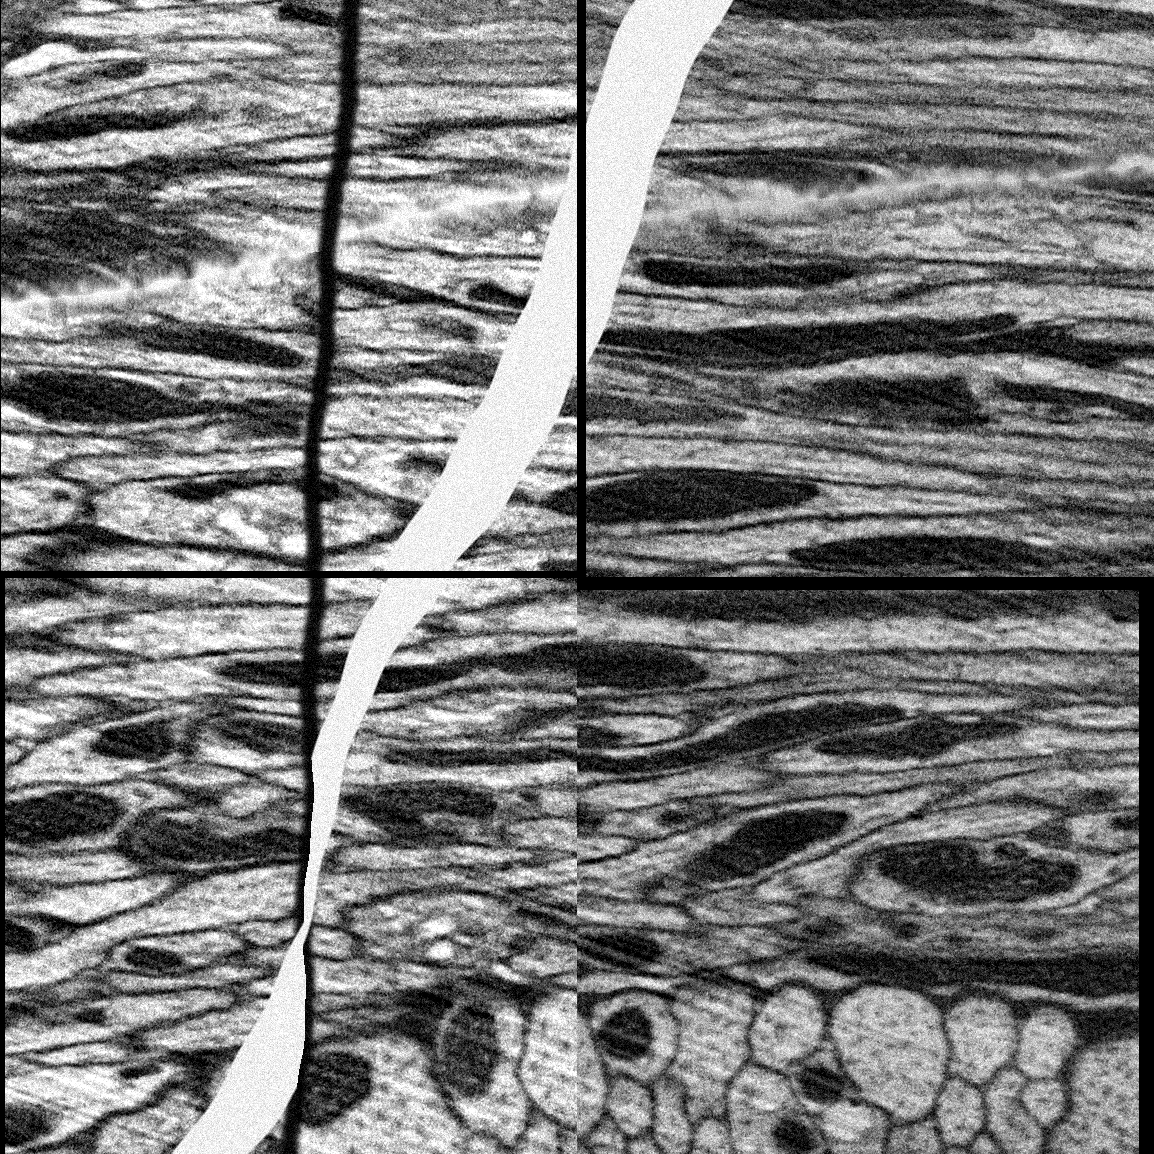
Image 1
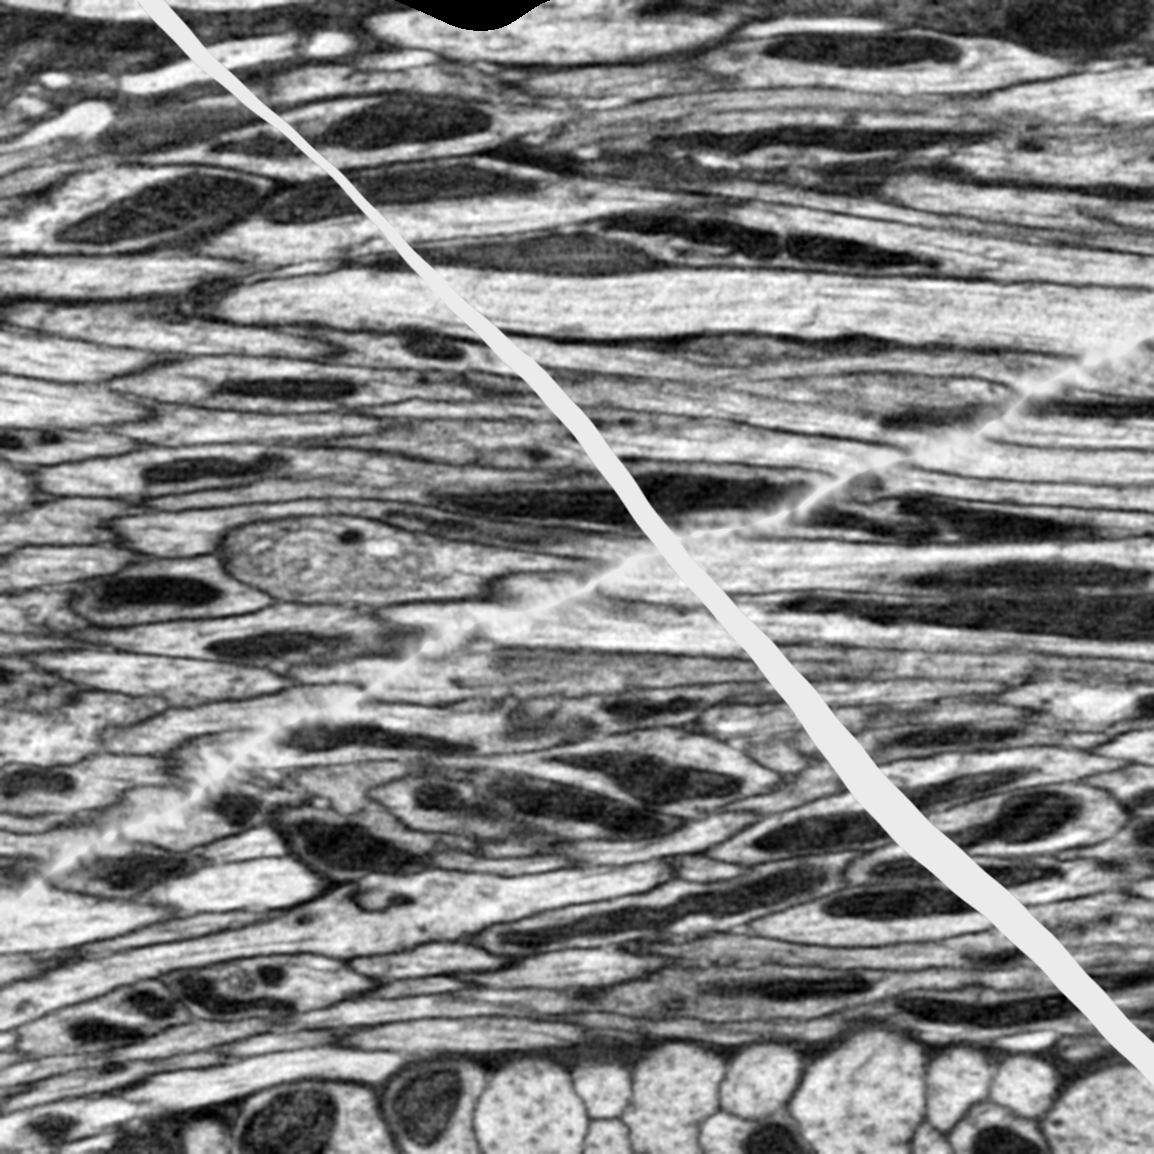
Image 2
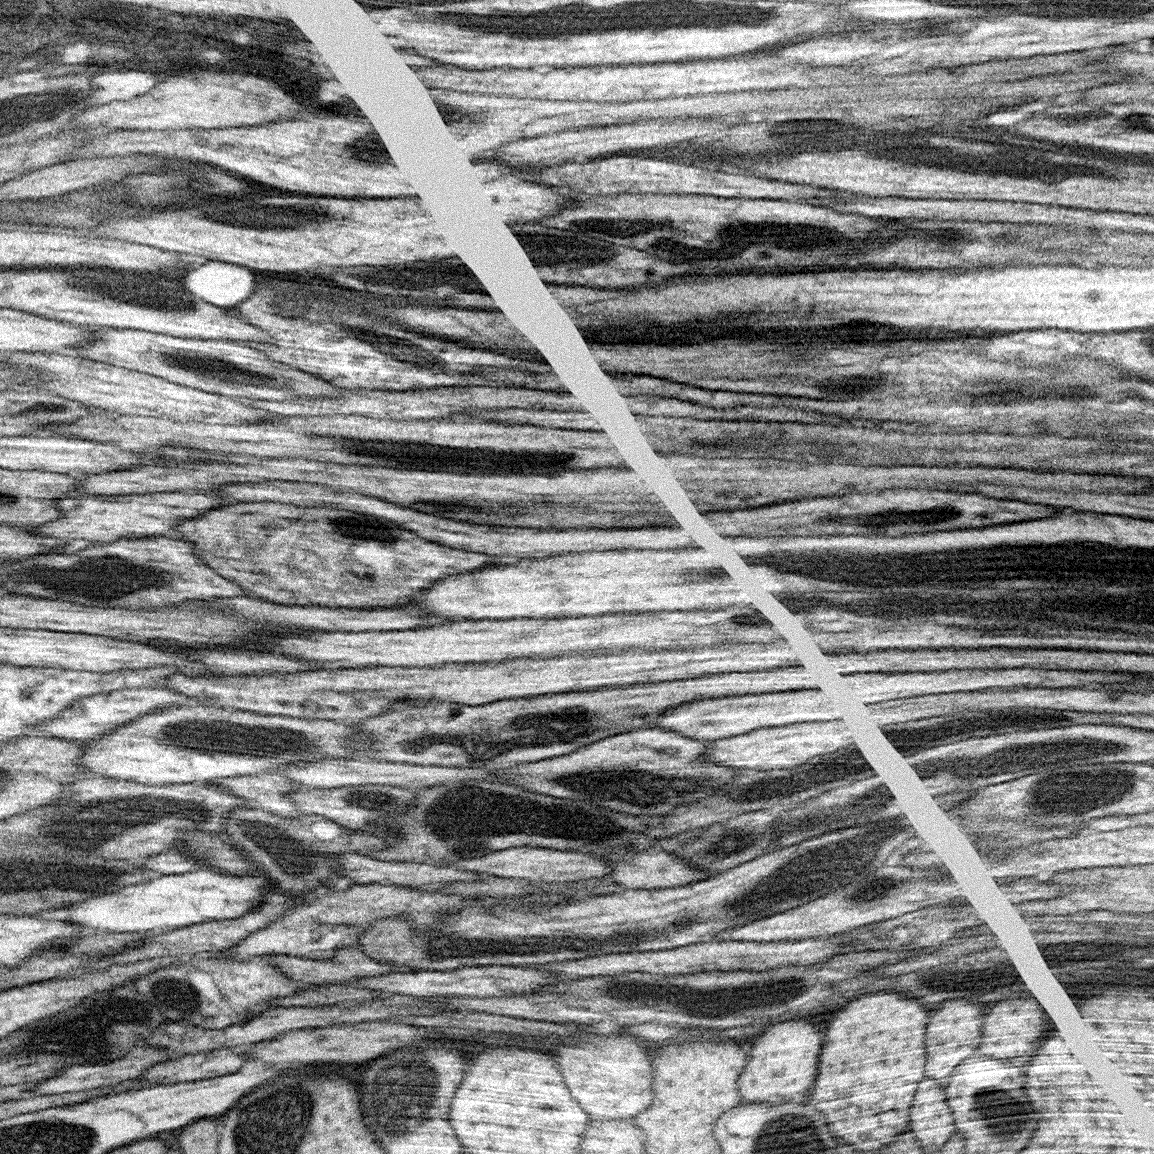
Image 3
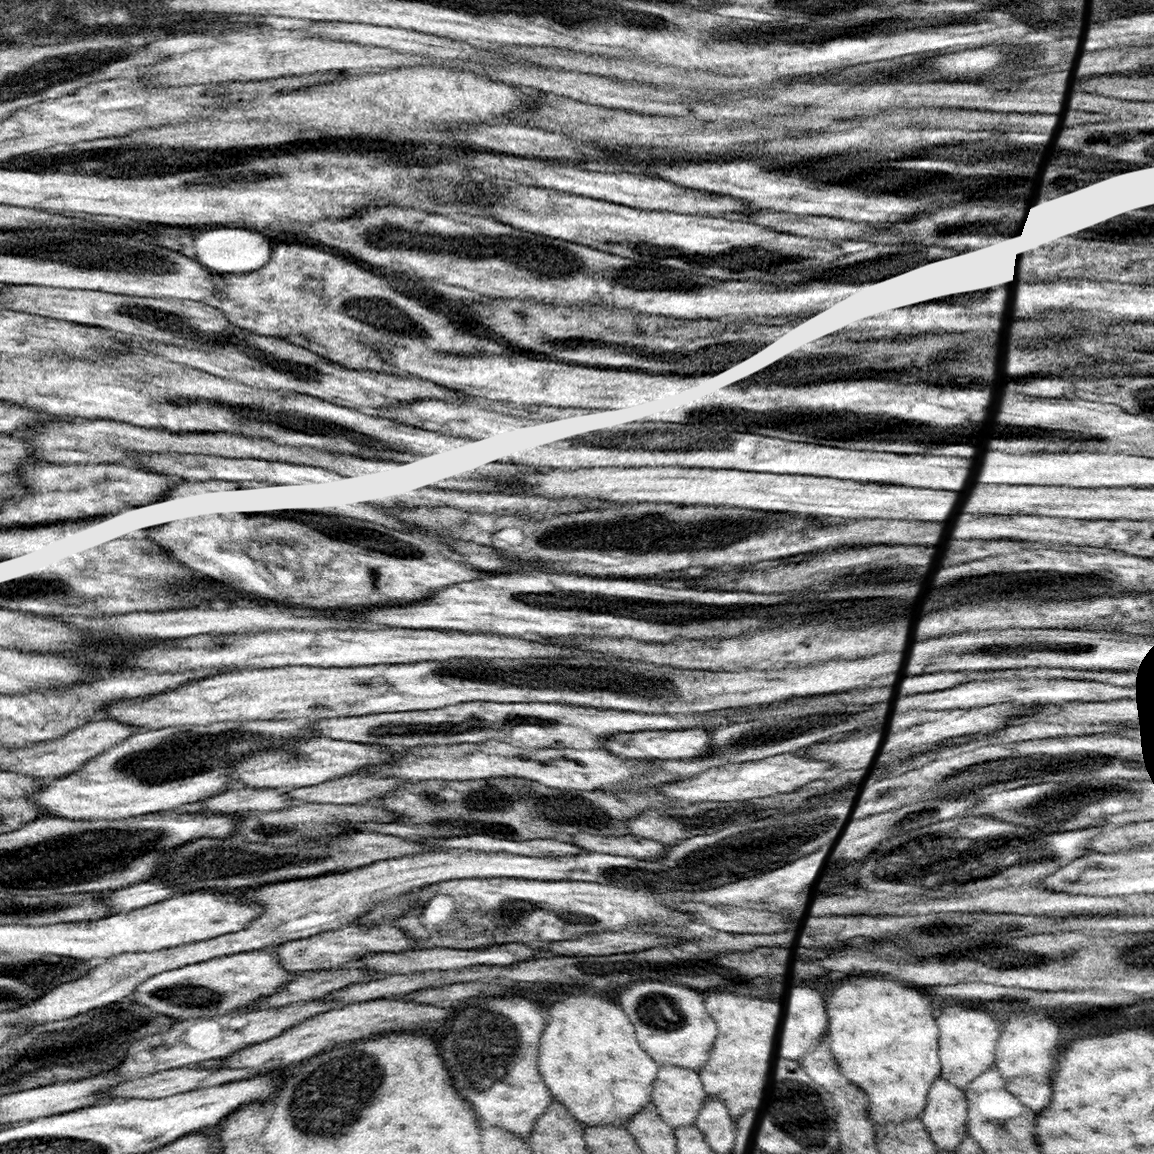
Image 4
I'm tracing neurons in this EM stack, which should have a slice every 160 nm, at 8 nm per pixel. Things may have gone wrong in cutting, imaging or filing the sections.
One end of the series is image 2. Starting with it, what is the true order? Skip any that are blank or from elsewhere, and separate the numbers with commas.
2, 3, 4, 1

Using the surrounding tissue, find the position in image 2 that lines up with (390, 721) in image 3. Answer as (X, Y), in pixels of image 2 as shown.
(426, 705)

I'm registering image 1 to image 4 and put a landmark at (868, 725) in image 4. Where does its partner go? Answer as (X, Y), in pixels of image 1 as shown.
(880, 724)

